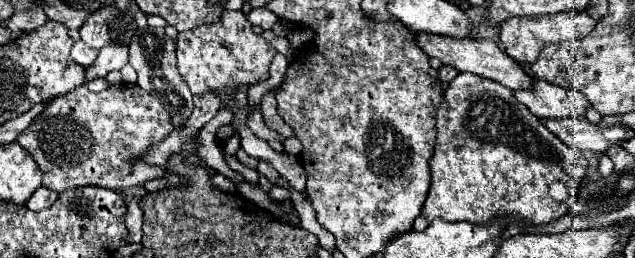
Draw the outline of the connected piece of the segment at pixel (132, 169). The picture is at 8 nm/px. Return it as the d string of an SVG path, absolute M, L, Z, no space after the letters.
M125 82L103 92L91 92L87 86L79 86L69 94L49 100L29 130L19 134L17 142L39 164L43 186L49 190L63 192L77 186L125 190L165 174L165 170L133 162L133 158L145 154L151 144L161 142L171 130L173 124L169 112L161 102L137 84Z

